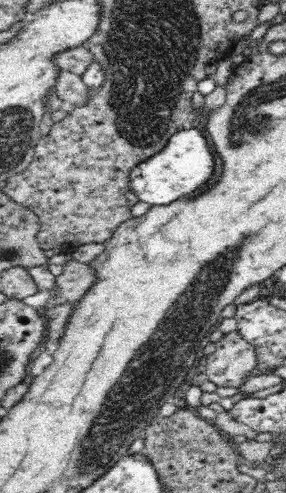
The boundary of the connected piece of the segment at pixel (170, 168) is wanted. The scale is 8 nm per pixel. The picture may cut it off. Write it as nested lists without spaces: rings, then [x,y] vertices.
[[[187,126],[186,129],[172,135],[166,147],[150,159],[140,162],[130,173],[130,185],[136,197],[152,206],[167,206],[178,200],[187,200],[190,195],[198,195],[206,189],[206,181],[214,173],[214,155],[210,145],[198,126]]]

